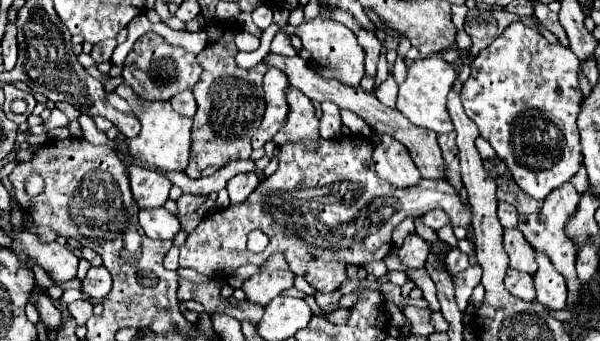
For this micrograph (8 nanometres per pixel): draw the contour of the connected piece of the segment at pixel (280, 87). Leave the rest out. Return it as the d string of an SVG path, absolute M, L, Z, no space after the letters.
M269 68L263 76L263 92L265 92L265 114L259 130L251 138L253 150L263 148L267 140L271 140L281 124L285 122L287 114L287 102L285 102L285 86L289 86L289 80L285 80L285 74L281 70Z

